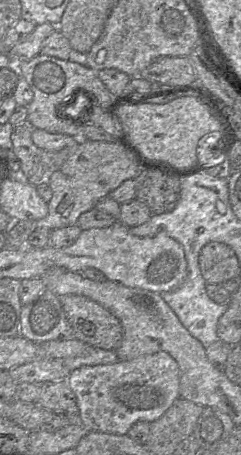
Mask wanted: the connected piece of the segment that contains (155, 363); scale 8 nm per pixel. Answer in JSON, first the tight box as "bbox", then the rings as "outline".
{"bbox":[67,352,180,434],"outline":[[[166,352],[112,364],[84,365],[67,377],[79,409],[78,422],[88,431],[127,434],[137,421],[153,422],[179,398],[180,369]]]}

